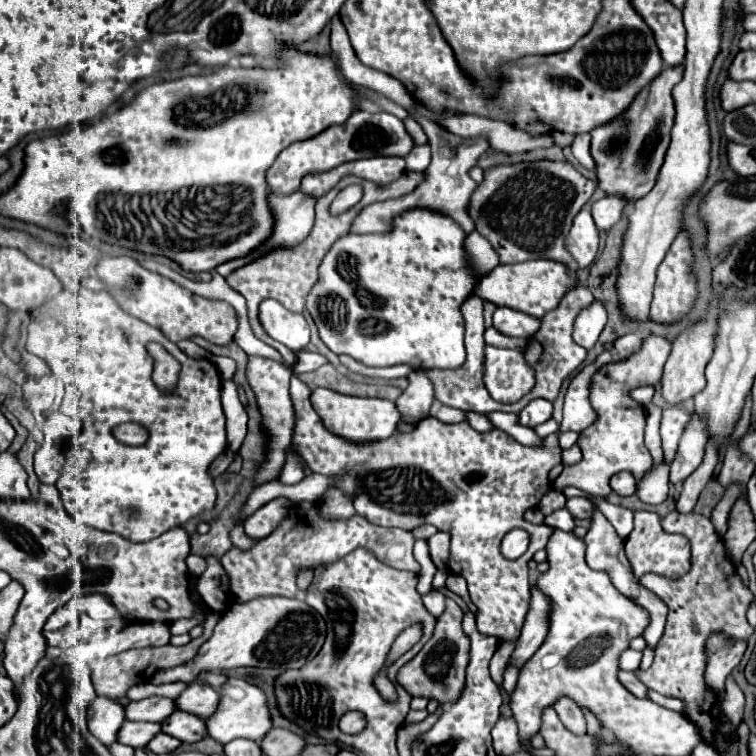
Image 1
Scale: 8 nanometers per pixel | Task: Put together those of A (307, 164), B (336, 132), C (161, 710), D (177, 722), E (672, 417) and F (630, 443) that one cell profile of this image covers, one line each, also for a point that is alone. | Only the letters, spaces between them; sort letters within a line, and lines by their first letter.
A B
C
D
E
F

